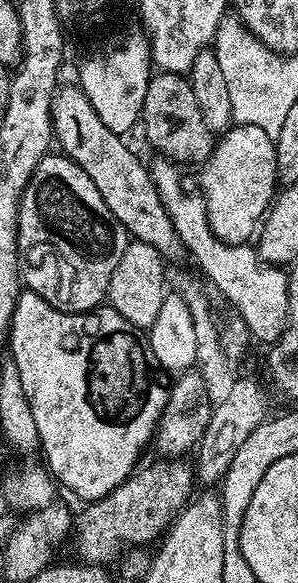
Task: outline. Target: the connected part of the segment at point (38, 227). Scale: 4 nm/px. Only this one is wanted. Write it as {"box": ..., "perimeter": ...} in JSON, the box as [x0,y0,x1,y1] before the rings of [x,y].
{"box":[18,153,131,311],"perimeter":[[[48,153],[39,161],[18,206],[20,275],[29,290],[61,311],[92,311],[106,299],[112,272],[131,242],[80,165],[61,153]]]}

